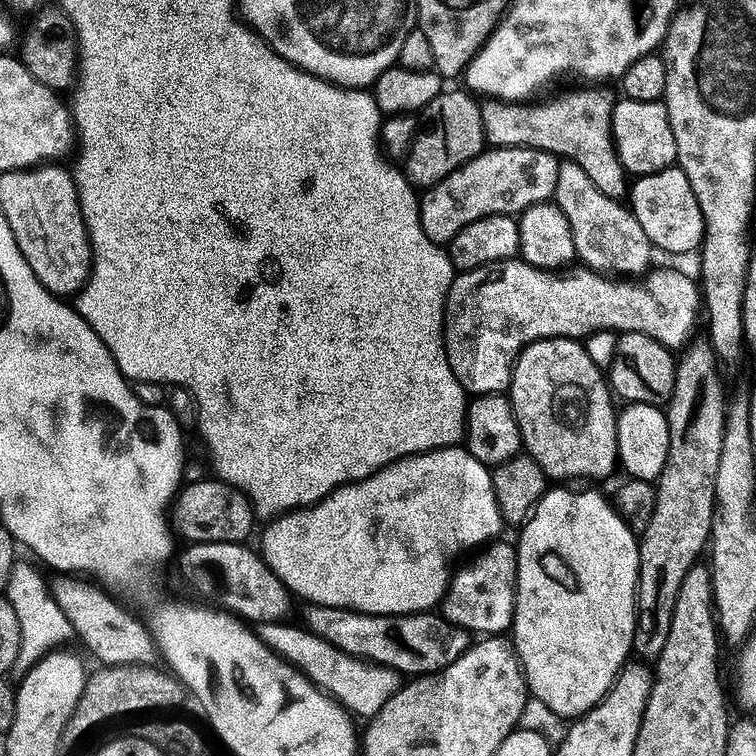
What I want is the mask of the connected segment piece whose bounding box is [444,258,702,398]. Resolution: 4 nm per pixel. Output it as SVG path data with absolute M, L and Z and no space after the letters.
M523 259L504 260L501 264L487 264L485 268L475 268L472 272L460 272L452 281L452 292L448 295L448 306L444 313L444 349L448 351L448 361L458 378L460 385L464 387L469 397L477 396L499 396L507 393L512 386L512 369L516 367L516 359L525 348L529 348L534 342L539 340L579 340L587 341L596 332L615 332L623 334L627 332L637 332L648 335L657 340L662 346L669 350L684 350L693 343L692 335L696 332L696 323L702 320L702 288L696 284L684 272L679 272L676 268L660 268L657 272L649 271L640 281L641 284L631 284L628 278L609 278L607 275L593 271L585 266L572 266L567 270L557 270L555 272L543 272L540 268L535 268L525 264Z

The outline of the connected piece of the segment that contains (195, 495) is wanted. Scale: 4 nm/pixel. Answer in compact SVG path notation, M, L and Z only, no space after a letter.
M211 478L212 480L202 480L200 482L196 482L192 485L189 483L180 493L180 495L176 498L172 507L172 522L175 528L175 531L179 534L181 539L186 538L187 543L190 544L245 544L250 540L250 536L254 530L254 522L256 523L256 515L255 508L252 507L252 504L249 502L248 497L244 492L241 492L240 489L231 487L224 481L218 478Z

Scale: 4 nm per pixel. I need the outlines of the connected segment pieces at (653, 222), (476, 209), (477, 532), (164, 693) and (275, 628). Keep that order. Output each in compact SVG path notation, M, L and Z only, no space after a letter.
M678 166L667 168L658 174L641 176L630 188L630 209L646 230L646 237L652 243L653 249L669 252L672 256L684 256L701 247L704 243L704 215L700 212L698 198L694 194L694 186L690 186L690 178Z
M492 148L438 186L427 189L420 202L422 230L430 242L447 246L470 222L487 216L515 216L539 204L547 204L558 190L561 161L533 148Z
M457 446L437 448L434 452L425 452L418 456L405 456L404 459L396 460L388 467L373 472L371 476L365 476L333 490L317 504L289 510L275 517L265 528L268 529L264 532L264 548L262 547L264 560L293 597L300 599L301 596L302 599L308 600L309 605L321 604L324 608L348 608L352 612L365 612L371 616L414 616L439 609L444 603L444 596L448 593L448 585L452 583L454 575L452 563L463 552L475 553L489 542L499 541L500 531L505 531L506 525L500 513L498 498L494 494L492 472L485 464L478 462L478 458L471 456L463 447Z
M131 664L130 666L122 666L121 668L101 667L101 672L93 671L88 678L88 685L84 688L82 698L78 702L78 706L74 710L74 714L70 718L70 722L66 726L66 730L62 734L62 742L60 743L61 753L68 754L68 751L83 738L87 732L95 730L99 724L104 724L107 720L116 720L119 716L132 716L135 712L152 712L148 714L156 714L159 708L180 708L184 704L184 696L186 697L186 689L175 675L159 672L156 666L141 666Z
M292 622L282 624L261 624L258 628L260 641L271 652L278 655L288 664L294 665L305 678L341 704L353 717L371 718L376 716L398 694L402 687L402 677L393 668L383 668L380 664L372 664L369 660L359 660L318 638L307 627L295 628Z

